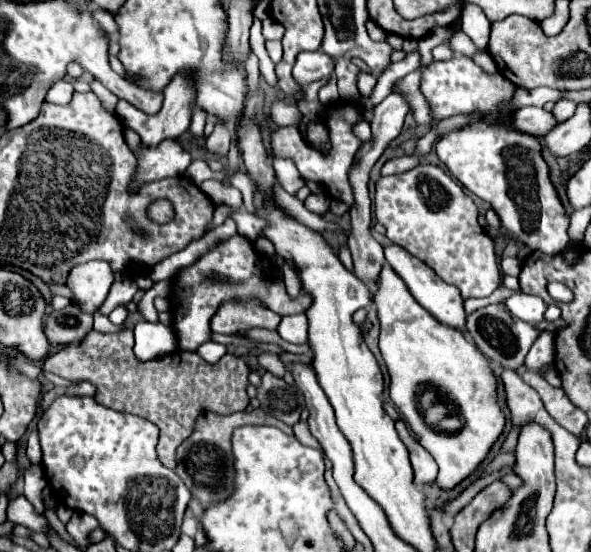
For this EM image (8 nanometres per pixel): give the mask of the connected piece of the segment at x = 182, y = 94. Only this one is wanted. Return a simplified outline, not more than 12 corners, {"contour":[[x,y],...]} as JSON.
{"contour":[[186,75],[164,89],[164,107],[146,115],[118,101],[116,115],[146,147],[190,127],[194,91]]}

